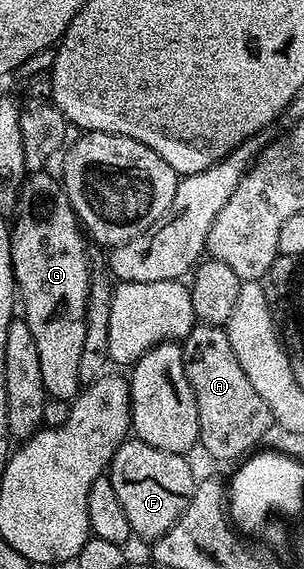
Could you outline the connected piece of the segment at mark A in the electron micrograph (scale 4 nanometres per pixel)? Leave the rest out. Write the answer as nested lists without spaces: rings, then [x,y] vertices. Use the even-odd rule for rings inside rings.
[[[199,323],[182,340],[181,346],[185,377],[189,377],[189,385],[193,385],[197,397],[199,447],[215,459],[242,460],[260,446],[258,443],[273,427],[269,405],[265,405],[257,389],[253,389],[249,377],[245,377],[245,369],[241,369],[223,327]]]

